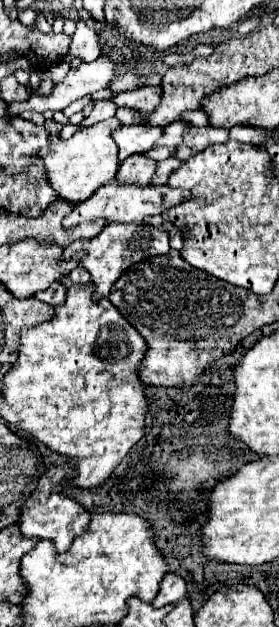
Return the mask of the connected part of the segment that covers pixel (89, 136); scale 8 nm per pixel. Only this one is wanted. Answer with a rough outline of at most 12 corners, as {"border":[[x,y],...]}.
{"border":[[119,118],[37,152],[59,198],[77,204],[115,180]]}

